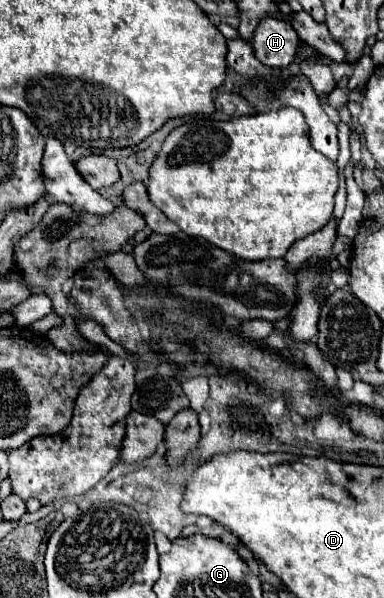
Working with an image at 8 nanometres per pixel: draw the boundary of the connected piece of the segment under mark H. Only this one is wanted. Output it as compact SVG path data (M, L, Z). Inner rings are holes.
M264 17L252 39L256 59L272 69L286 69L294 63L298 43L300 39L296 37L296 31L286 21L274 17Z

